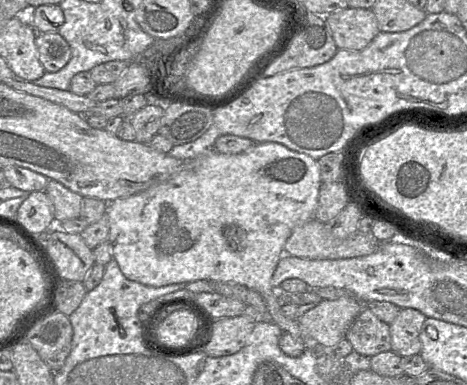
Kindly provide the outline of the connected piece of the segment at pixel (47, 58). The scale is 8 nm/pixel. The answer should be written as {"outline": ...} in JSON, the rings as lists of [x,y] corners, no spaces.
{"outline":[[[58,32],[39,33],[35,43],[45,72],[58,72],[71,59],[71,47]]]}

